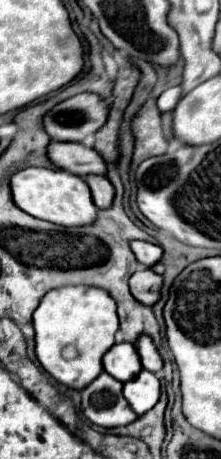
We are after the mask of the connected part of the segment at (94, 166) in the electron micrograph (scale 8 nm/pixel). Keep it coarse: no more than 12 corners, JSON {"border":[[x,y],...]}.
{"border":[[51,141],[53,165],[85,177],[107,175],[103,157],[81,143]]}

